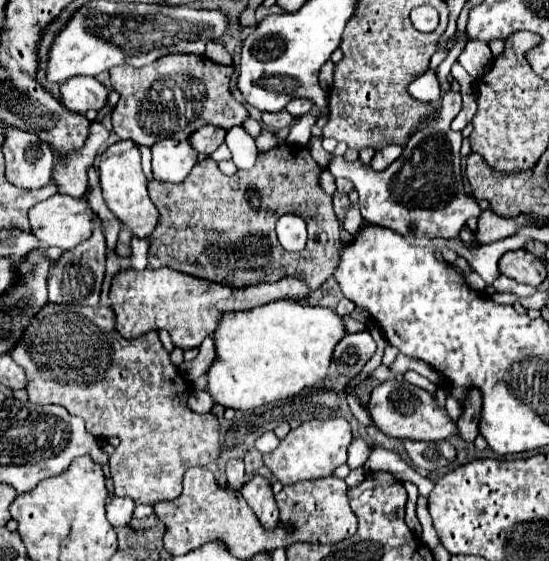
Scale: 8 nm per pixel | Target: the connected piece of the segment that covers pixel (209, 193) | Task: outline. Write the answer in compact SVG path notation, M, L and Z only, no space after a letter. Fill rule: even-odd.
M283 145L259 153L257 165L251 171L237 171L233 177L225 177L217 169L217 161L205 157L177 185L149 181L149 197L159 209L159 223L147 237L151 239L147 253L149 267L169 267L233 289L261 281L279 281L291 275L303 279L311 291L317 291L331 277L331 271L335 271L335 251L341 243L331 195L323 193L319 173L321 169L307 147ZM287 213L299 215L307 223L309 243L301 253L285 251L275 235L277 219ZM211 231L219 235L217 275L207 267L207 247L203 247L203 239Z

